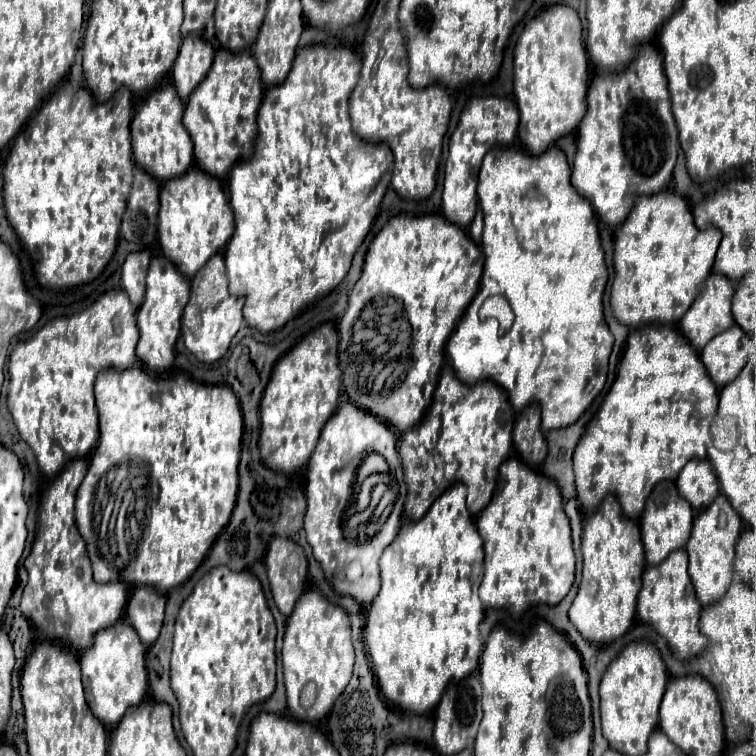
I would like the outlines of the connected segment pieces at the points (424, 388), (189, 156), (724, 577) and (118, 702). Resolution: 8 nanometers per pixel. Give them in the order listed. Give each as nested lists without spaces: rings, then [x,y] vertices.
[[[398,214],[372,240],[362,268],[362,278],[356,282],[348,308],[338,324],[340,334],[340,368],[346,394],[356,406],[390,422],[398,430],[408,430],[420,422],[424,408],[432,402],[432,392],[440,376],[442,346],[448,342],[464,308],[478,292],[484,268],[484,254],[472,236],[438,214],[410,216]]]
[[[164,82],[142,100],[138,112],[132,118],[130,136],[132,136],[134,160],[156,180],[176,178],[184,174],[194,162],[192,140],[182,124],[182,114],[184,114],[184,102],[176,94],[174,84]]]
[[[722,492],[716,496],[716,500],[708,508],[696,514],[686,550],[690,556],[688,572],[696,588],[696,596],[702,604],[710,604],[722,598],[724,592],[728,590],[734,578],[734,546],[736,546],[740,530],[742,530],[742,518],[734,512],[732,504]]]
[[[118,620],[114,626],[100,630],[92,638],[92,646],[82,650],[82,682],[86,692],[86,702],[92,714],[106,726],[120,722],[124,712],[130,706],[136,706],[144,700],[148,678],[146,678],[146,648],[136,636],[136,630],[126,620]]]

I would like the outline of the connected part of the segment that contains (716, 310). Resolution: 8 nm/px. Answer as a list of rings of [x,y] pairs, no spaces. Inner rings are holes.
[[[710,274],[692,306],[680,320],[682,334],[690,340],[690,344],[700,352],[712,336],[724,332],[734,324],[732,320],[732,294],[734,286],[722,274]]]

